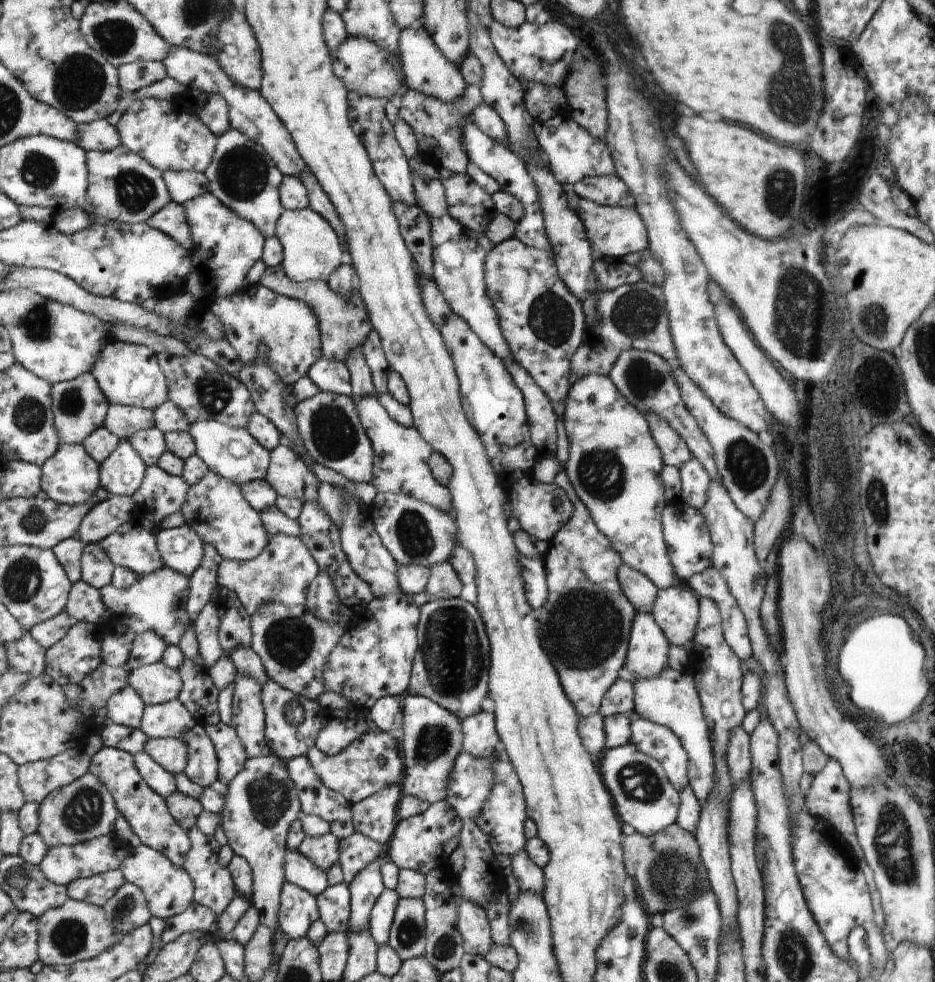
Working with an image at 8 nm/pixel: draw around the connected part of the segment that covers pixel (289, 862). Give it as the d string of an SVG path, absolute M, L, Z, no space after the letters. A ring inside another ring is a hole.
M287 850L284 858L284 878L287 882L296 884L305 892L318 897L328 888L326 873L297 850Z

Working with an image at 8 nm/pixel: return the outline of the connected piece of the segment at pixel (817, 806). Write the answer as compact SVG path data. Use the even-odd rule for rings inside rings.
M830 760L824 768L820 770L820 773L814 776L808 794L805 796L805 810L816 818L829 821L831 826L846 840L846 843L854 854L856 854L858 865L862 866L862 872L865 874L866 883L870 890L872 907L874 908L874 922L876 922L878 928L884 929L886 926L886 920L880 901L880 894L874 883L874 872L872 872L872 868L866 863L864 852L862 851L860 844L858 844L858 838L856 837L855 825L850 809L850 790L851 786L848 780L846 780L840 764L836 760Z

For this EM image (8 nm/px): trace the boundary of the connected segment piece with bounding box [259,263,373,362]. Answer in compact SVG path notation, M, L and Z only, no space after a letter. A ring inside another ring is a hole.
M282 263L278 264L278 267L267 267L266 272L260 278L259 284L290 299L300 300L313 310L314 316L317 316L322 334L322 352L325 353L323 358L327 360L344 362L349 355L349 351L362 346L368 338L368 333L373 329L358 286L351 290L351 298L349 299L338 293L334 294L326 281L315 279L294 282L294 280L290 280L286 276L284 268L282 268Z

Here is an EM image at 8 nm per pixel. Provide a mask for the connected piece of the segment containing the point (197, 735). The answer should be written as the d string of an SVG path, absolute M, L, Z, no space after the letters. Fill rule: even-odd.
M197 724L181 739L188 746L188 760L183 774L206 789L218 780L218 756L204 725Z

